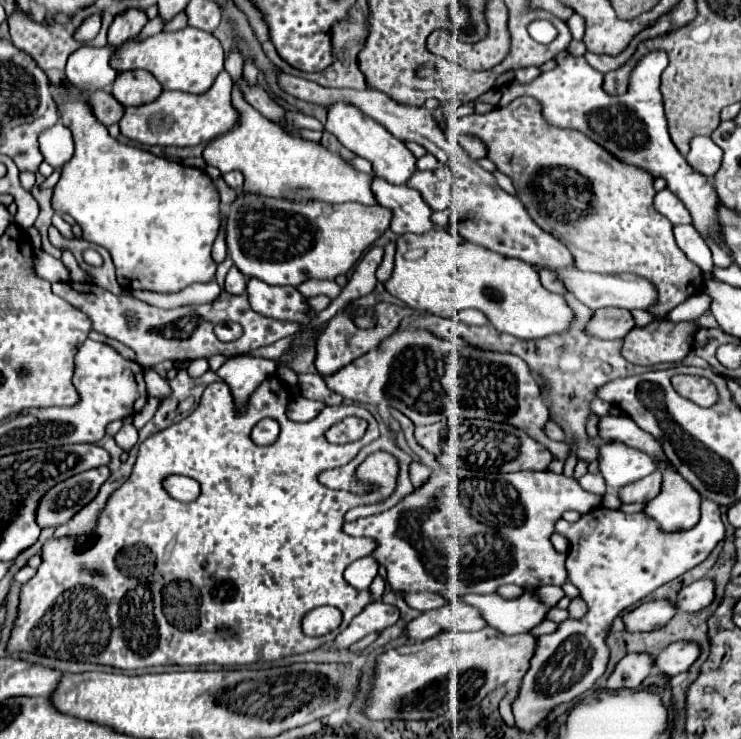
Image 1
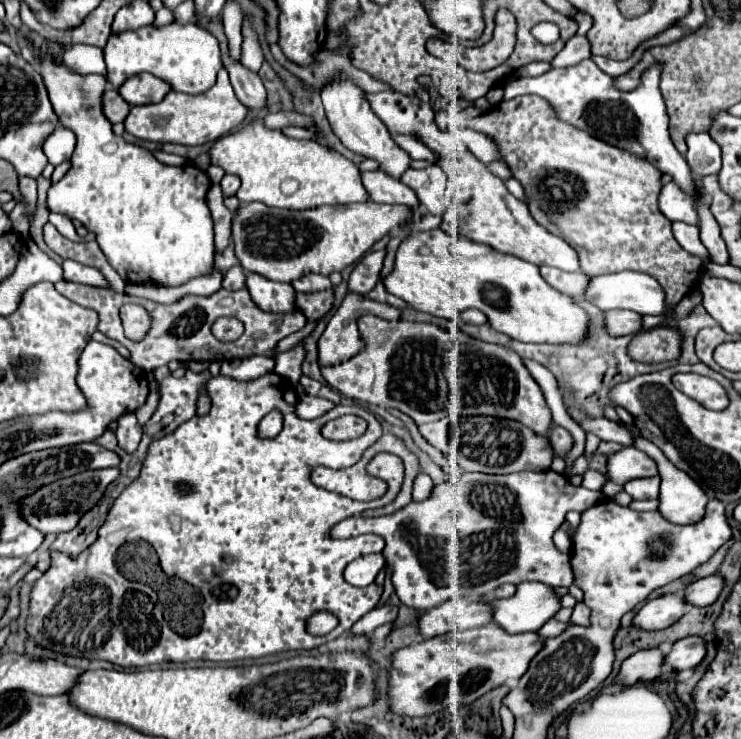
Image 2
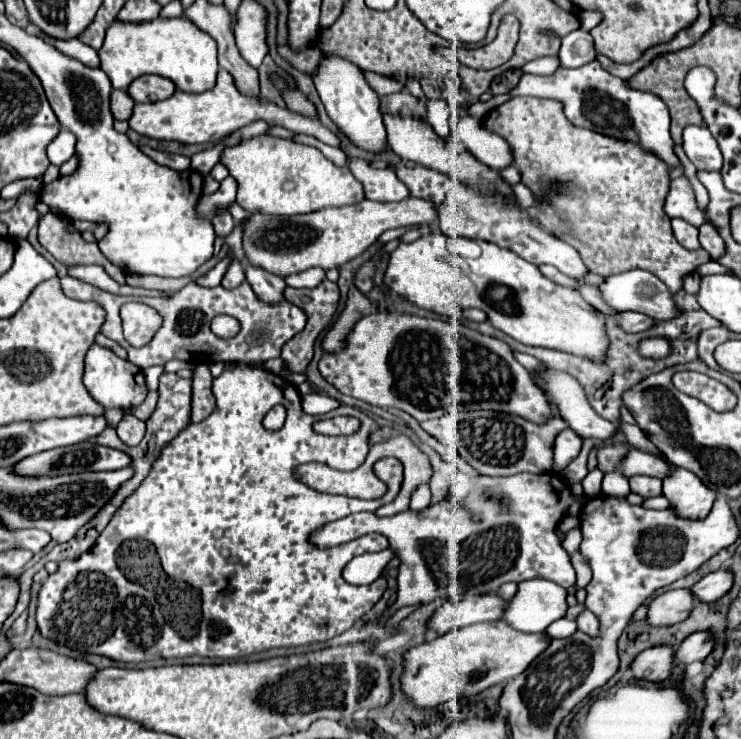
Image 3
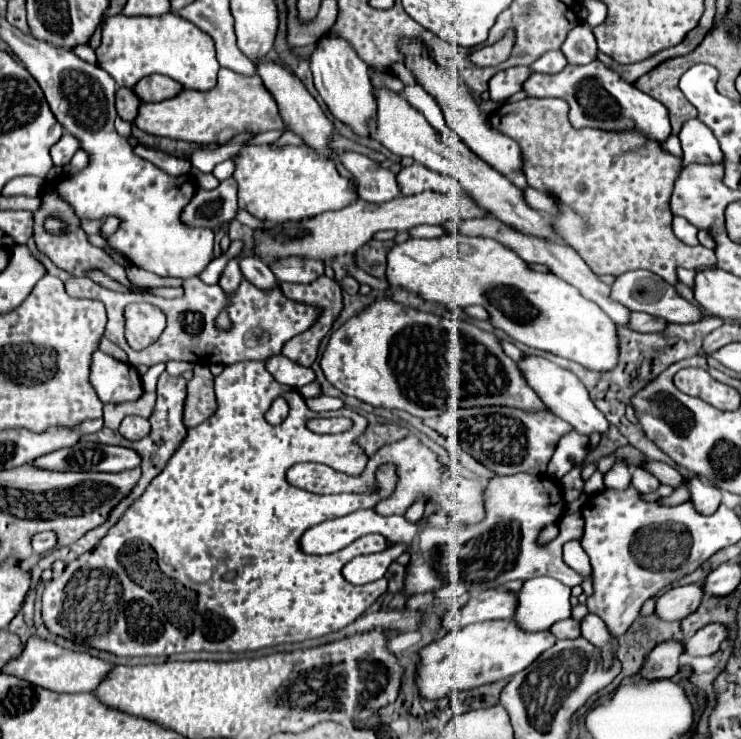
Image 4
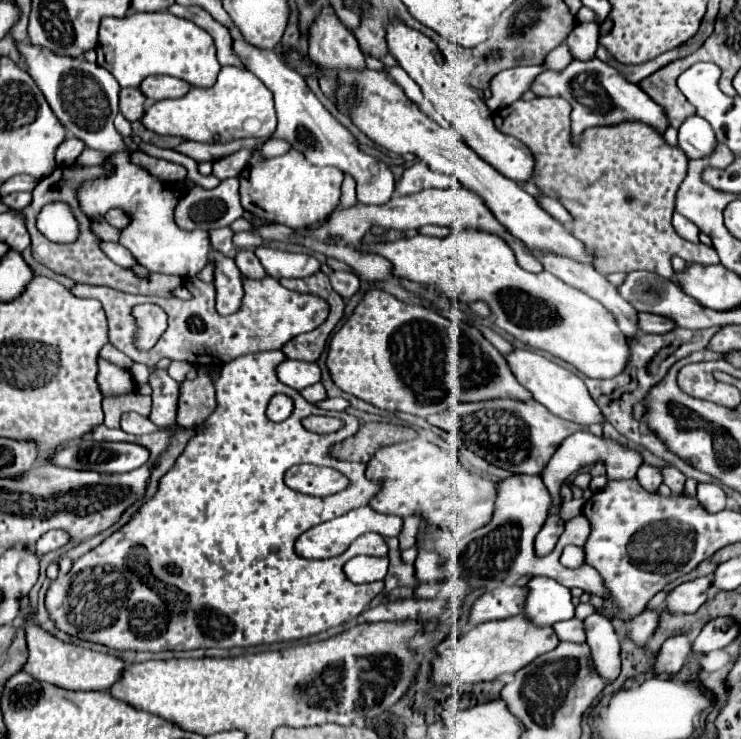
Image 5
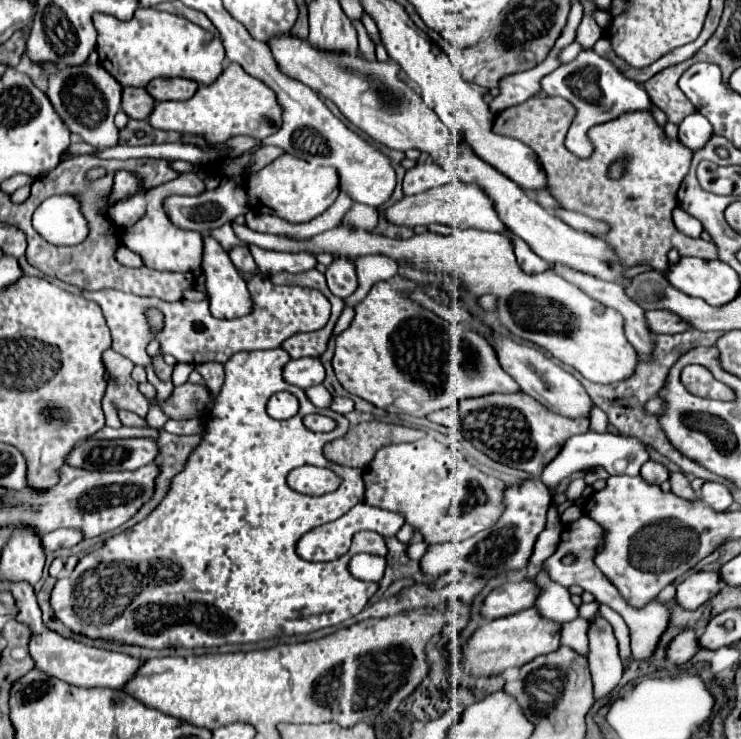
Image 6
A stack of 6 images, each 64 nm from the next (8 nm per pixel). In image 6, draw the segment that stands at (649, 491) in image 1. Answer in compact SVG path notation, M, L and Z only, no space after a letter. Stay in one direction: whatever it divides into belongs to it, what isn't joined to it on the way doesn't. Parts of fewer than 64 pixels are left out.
M648 460L644 466L642 466L642 478L646 480L646 482L650 482L650 484L662 484L664 480L668 480L668 476L670 476L670 470L664 466L664 464L660 464L660 462L654 462L654 460Z

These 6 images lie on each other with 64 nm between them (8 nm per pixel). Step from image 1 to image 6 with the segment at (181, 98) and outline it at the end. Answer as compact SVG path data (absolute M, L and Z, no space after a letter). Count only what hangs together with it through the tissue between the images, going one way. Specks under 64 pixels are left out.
M228 64L220 78L208 86L200 86L198 92L184 102L156 102L152 116L148 118L154 128L176 130L180 134L200 134L210 142L226 142L232 136L244 134L264 140L280 130L282 110L276 104L276 94L258 78L250 76L240 64Z

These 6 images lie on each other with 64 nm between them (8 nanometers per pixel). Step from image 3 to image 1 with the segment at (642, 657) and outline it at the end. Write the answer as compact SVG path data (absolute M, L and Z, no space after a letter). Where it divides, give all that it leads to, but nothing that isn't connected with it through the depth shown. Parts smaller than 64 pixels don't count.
M628 654L624 656L612 676L608 678L606 688L638 688L644 678L650 676L654 668L652 654Z

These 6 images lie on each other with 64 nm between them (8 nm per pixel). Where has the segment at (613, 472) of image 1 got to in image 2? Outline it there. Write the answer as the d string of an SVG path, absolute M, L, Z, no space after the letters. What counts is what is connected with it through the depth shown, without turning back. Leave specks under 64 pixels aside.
M622 448L616 454L608 456L608 478L616 480L618 484L626 484L632 478L646 478L646 476L658 476L658 468L656 462L632 448Z

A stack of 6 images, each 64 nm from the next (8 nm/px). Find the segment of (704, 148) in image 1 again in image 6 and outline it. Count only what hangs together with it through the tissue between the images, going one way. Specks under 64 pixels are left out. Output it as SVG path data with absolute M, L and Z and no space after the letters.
M700 112L686 116L680 124L678 140L684 146L688 146L690 150L702 148L710 140L710 136L712 136L712 126L708 124L708 120L704 116L700 116Z

